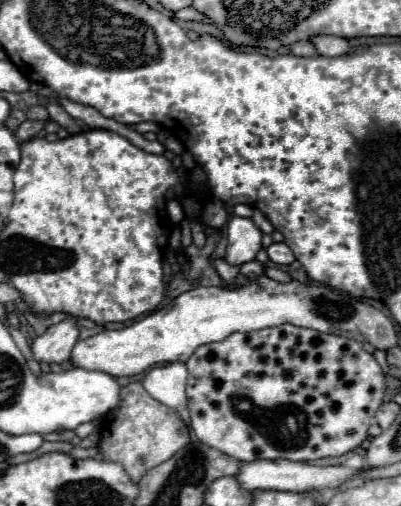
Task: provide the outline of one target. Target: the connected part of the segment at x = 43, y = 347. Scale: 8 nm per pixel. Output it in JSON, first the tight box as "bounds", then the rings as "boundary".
{"bounds":[32,320,78,364],"boundary":[[[64,320],[50,326],[32,342],[32,356],[36,362],[62,364],[70,358],[70,350],[78,340],[78,326],[74,320]]]}

